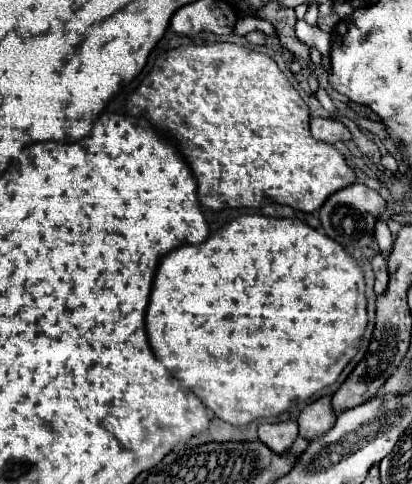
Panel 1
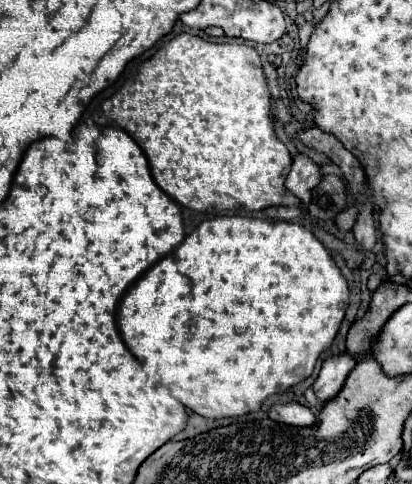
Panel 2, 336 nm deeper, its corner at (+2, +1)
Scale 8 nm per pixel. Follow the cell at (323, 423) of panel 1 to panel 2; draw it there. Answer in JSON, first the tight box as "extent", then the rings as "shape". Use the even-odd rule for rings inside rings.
{"extent":[312,354,356,402],"shape":[[[346,354],[324,360],[322,370],[320,370],[320,374],[312,386],[316,398],[322,402],[336,398],[336,394],[342,390],[346,378],[354,366],[356,366],[354,358],[346,358]]]}

